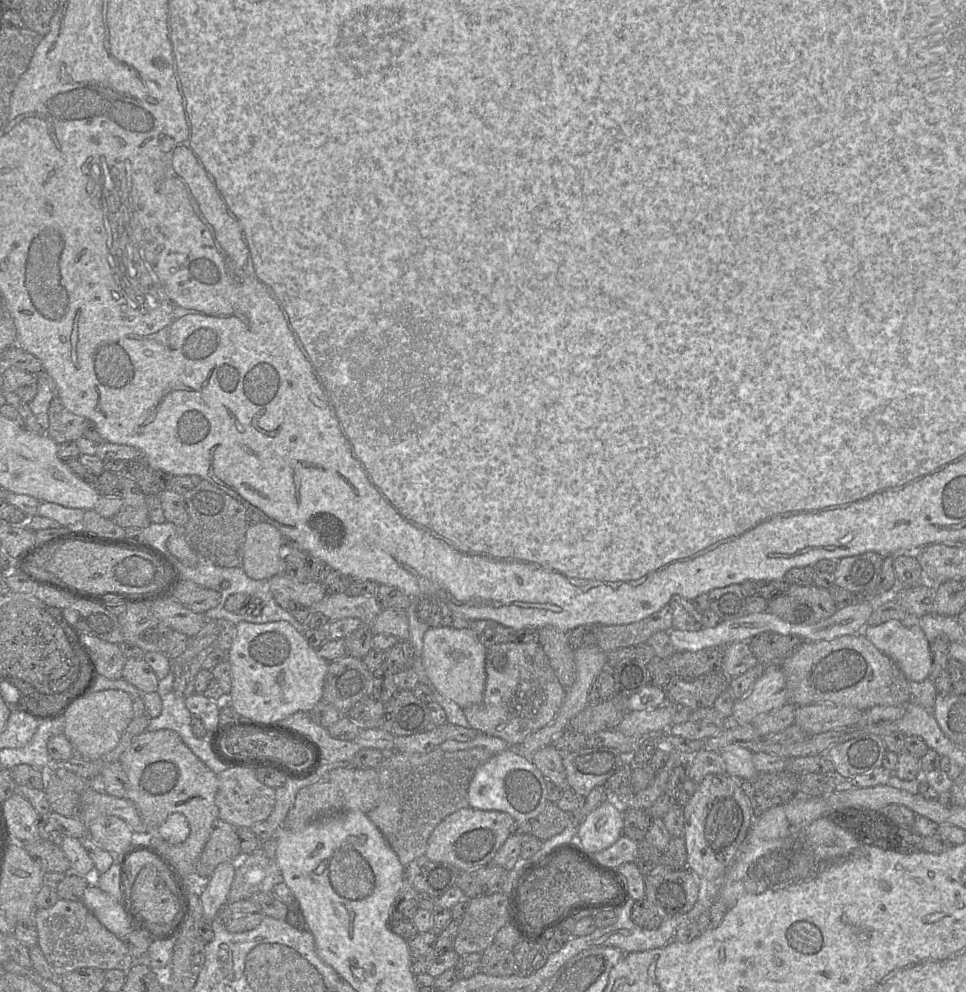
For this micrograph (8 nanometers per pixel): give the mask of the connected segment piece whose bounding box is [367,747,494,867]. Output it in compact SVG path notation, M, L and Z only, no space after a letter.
M481 747L455 752L433 749L428 753L391 752L385 754L383 760L375 768L379 778L378 804L367 815L381 831L404 867L414 859L425 855L430 835L444 818L461 808L470 807L468 788L471 779L477 768L493 755L492 752Z

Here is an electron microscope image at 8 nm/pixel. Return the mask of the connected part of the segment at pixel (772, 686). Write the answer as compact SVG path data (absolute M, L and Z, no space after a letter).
M765 667L763 675L742 699L736 700L731 717L739 725L751 725L755 716L768 713L788 703L788 692L782 667Z

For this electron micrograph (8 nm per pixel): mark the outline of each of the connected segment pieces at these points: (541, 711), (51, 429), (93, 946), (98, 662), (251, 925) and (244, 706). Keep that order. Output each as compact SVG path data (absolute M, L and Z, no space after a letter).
M538 641L495 643L487 648L485 670L486 685L482 702L463 709L470 728L479 734L500 738L509 747L518 746L528 735L548 725L561 708L565 691Z
M55 396L48 409L48 428L46 434L58 445L76 441L83 436L84 417L68 411Z
M59 899L49 908L37 909L34 922L38 946L57 975L89 967L127 972L135 962L123 940L109 931L82 901Z
M79 633L79 640L91 657L95 675L110 680L122 678L122 670L127 659L119 644L110 643L86 633Z
M249 899L227 903L217 916L230 932L245 932L256 928L265 917L260 907Z
M287 621L238 622L228 652L231 691L227 703L243 718L282 721L296 712L309 712L323 697L328 664Z

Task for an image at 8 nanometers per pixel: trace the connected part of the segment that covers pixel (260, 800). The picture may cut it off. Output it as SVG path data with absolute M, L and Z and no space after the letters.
M228 767L217 775L218 790L216 806L219 819L237 828L250 828L253 824L266 821L274 809L275 789L260 782L250 769Z

